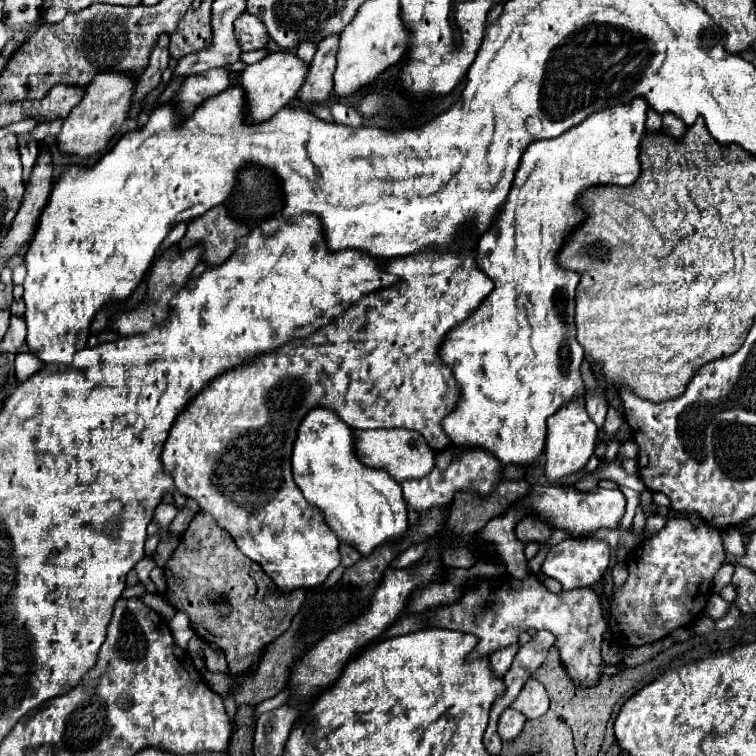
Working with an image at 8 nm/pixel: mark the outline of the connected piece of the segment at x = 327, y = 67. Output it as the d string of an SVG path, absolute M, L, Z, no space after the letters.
M330 34L324 40L320 40L318 44L318 52L314 56L314 60L310 62L310 72L308 72L308 80L304 82L304 88L300 90L302 100L306 102L326 102L334 82L334 68L336 68L336 54L338 54L338 42L340 42L340 34Z

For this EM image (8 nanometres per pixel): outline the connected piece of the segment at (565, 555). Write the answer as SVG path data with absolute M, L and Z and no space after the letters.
M566 538L560 544L552 546L552 550L548 552L542 564L542 572L550 578L556 578L562 584L563 590L572 590L572 588L584 588L584 586L596 584L606 572L608 564L610 564L610 546L604 540Z

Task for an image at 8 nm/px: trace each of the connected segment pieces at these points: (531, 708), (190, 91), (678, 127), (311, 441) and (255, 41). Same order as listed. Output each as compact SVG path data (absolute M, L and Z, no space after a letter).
M530 678L524 684L518 698L512 702L512 708L522 712L526 718L538 718L538 716L546 714L546 710L548 710L546 688L536 678Z
M212 68L208 72L194 74L178 90L180 104L184 104L184 108L194 108L196 104L200 104L200 100L216 96L230 84L232 84L232 72L226 68Z
M674 114L662 116L662 128L668 136L674 136L674 138L680 138L686 132L686 124L682 120L678 120Z
M324 406L312 408L300 422L292 450L292 476L308 504L316 506L338 536L360 556L368 556L382 544L398 546L408 532L408 510L402 488L382 468L370 468L356 456L354 430Z
M244 12L234 20L234 34L238 38L238 44L244 52L248 50L260 50L268 42L268 32L260 18Z

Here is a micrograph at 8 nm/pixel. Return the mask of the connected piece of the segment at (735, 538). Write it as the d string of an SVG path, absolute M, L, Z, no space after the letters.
M731 528L728 532L721 533L724 549L734 556L742 556L745 552L745 542L741 531L738 528Z

